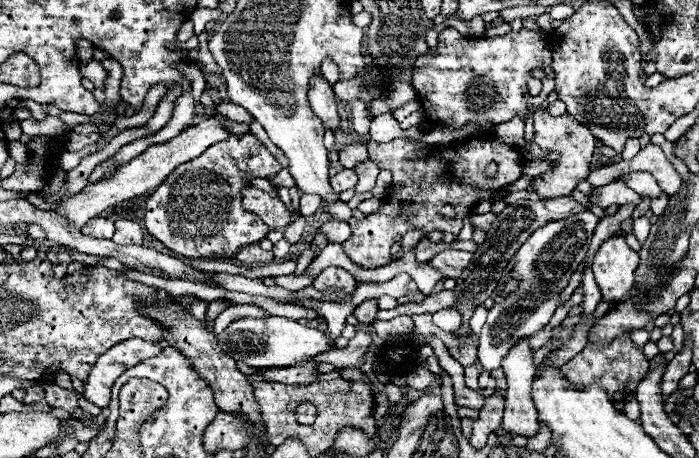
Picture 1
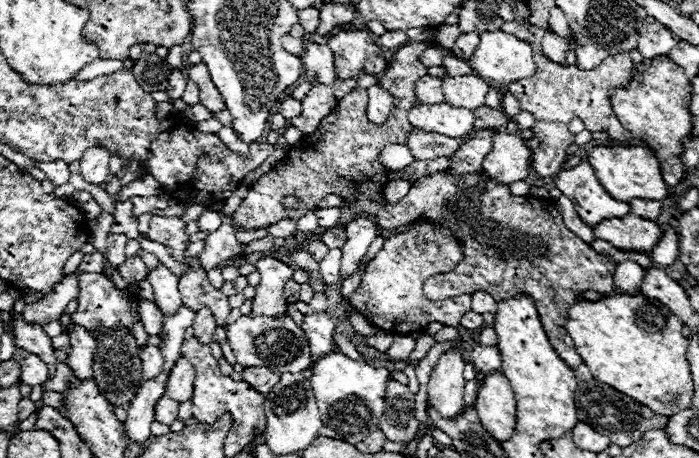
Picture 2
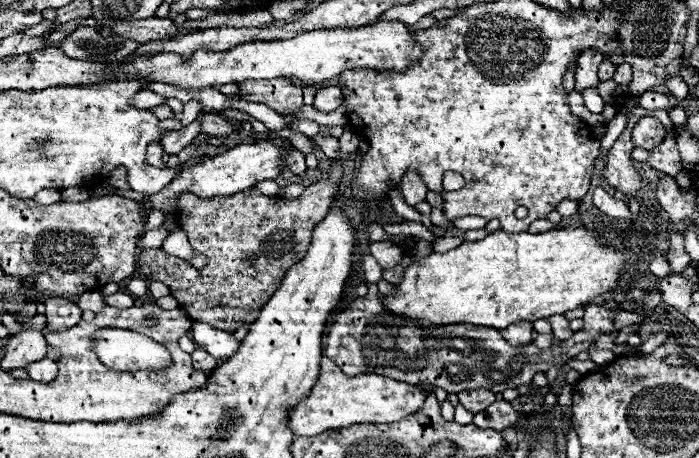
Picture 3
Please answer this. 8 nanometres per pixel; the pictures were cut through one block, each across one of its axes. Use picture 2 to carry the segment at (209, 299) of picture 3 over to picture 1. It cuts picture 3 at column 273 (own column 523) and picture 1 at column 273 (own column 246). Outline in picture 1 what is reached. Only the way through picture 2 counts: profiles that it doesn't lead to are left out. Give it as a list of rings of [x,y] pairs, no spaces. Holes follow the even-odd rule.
[[[248,186],[242,190],[242,204],[248,212],[260,216],[260,220],[274,230],[286,228],[292,222],[292,212],[288,206],[284,206],[278,194],[270,194],[260,188]]]

